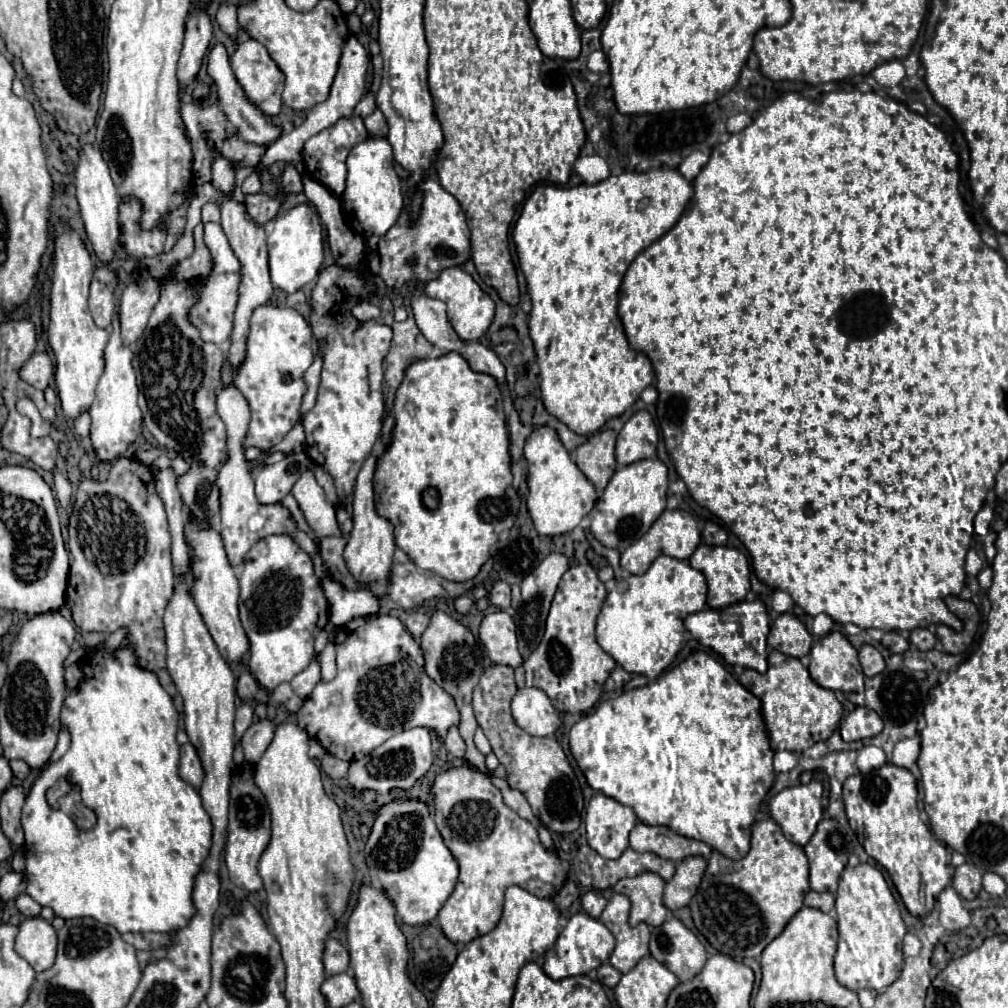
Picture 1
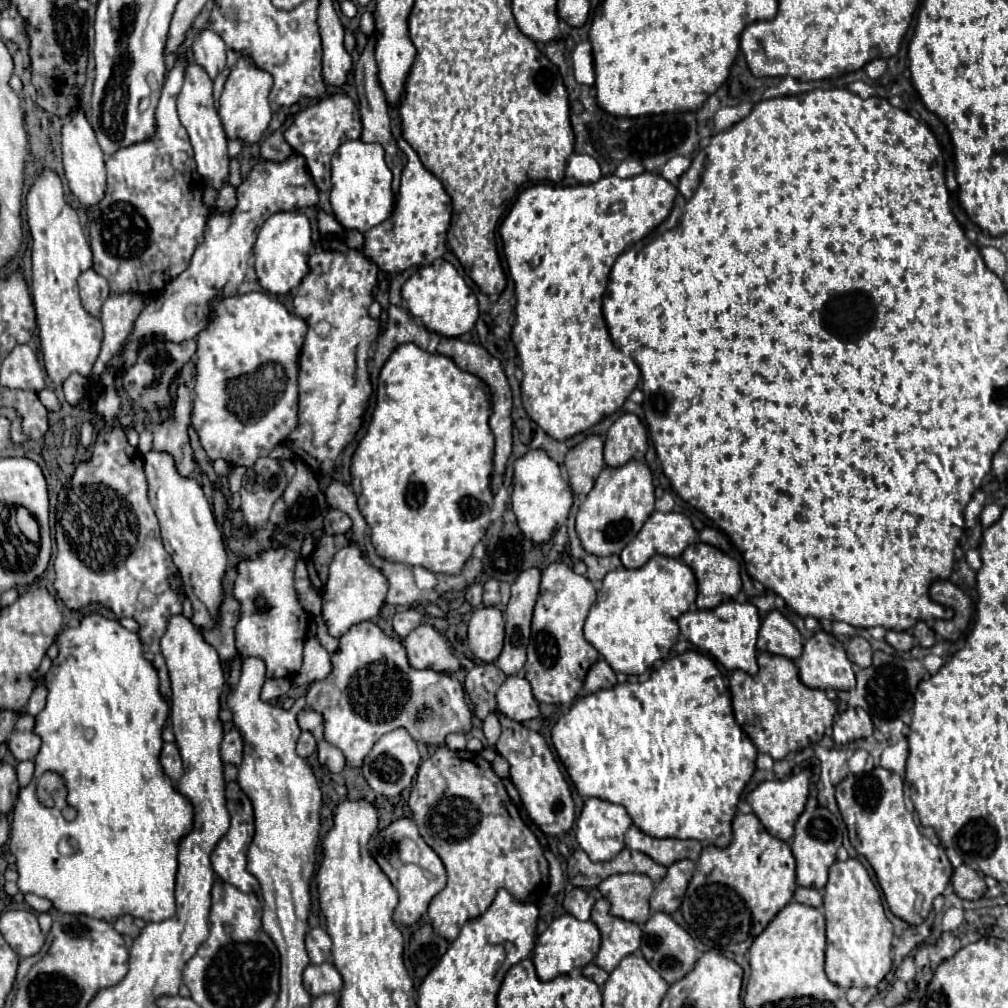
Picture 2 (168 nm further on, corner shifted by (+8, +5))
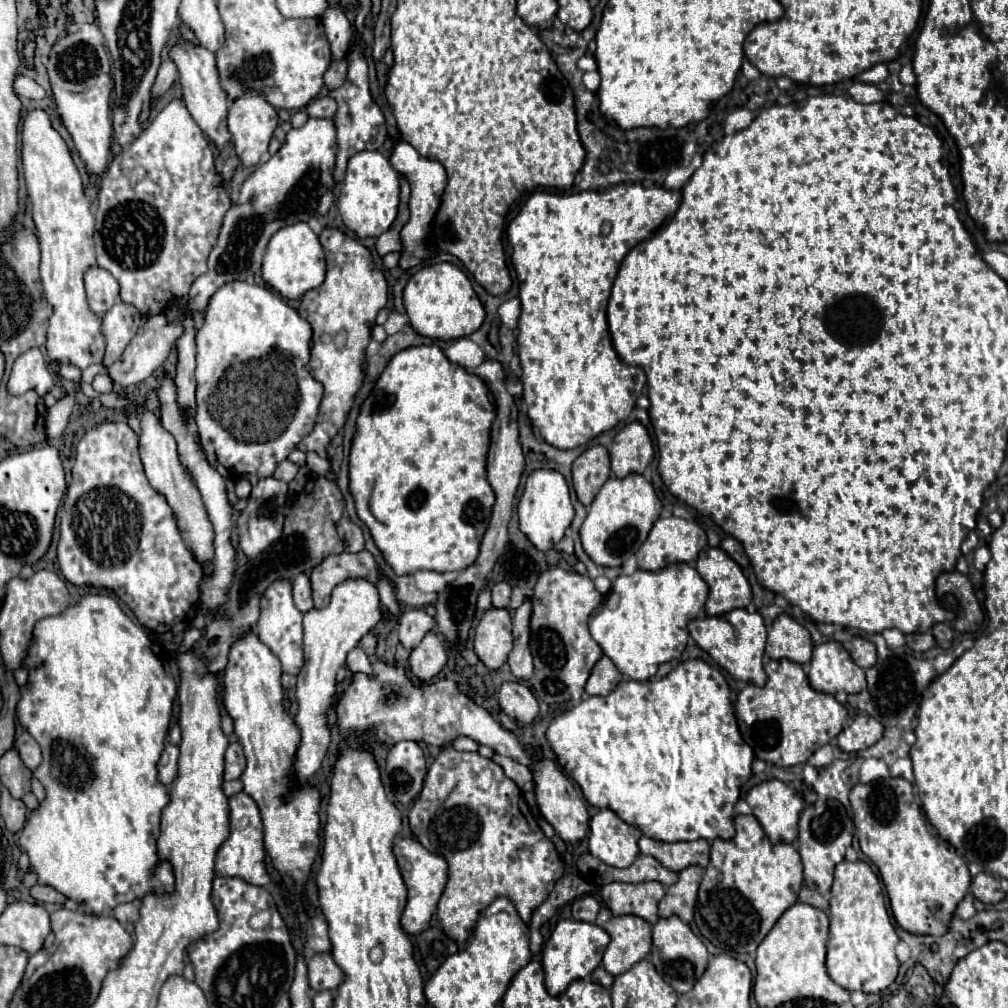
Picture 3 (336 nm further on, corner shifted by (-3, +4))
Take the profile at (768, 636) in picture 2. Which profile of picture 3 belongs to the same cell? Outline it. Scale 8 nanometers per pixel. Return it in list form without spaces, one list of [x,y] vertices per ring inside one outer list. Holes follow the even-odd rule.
[[[786,613],[776,617],[766,641],[766,655],[770,659],[788,659],[792,663],[804,665],[812,657],[812,647],[812,637],[800,623]]]

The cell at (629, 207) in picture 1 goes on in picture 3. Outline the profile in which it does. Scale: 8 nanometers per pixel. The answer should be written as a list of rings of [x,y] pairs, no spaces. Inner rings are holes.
[[[614,185],[614,187],[608,187],[606,191],[582,191],[582,193],[574,193],[574,195],[558,195],[558,193],[548,193],[548,191],[536,191],[530,195],[530,199],[526,201],[526,205],[522,207],[522,211],[508,223],[508,229],[506,229],[506,235],[508,235],[508,241],[512,245],[512,255],[510,255],[510,261],[514,265],[514,271],[516,271],[516,277],[518,277],[518,299],[522,303],[522,313],[520,313],[520,319],[518,319],[518,357],[520,357],[520,367],[522,367],[522,385],[524,385],[524,391],[522,391],[522,397],[528,405],[528,417],[530,421],[538,427],[542,439],[546,443],[550,443],[552,447],[556,449],[574,449],[578,445],[584,445],[588,443],[590,439],[594,439],[596,435],[616,427],[620,421],[624,421],[634,405],[636,405],[636,399],[644,393],[646,389],[646,375],[640,367],[632,367],[632,365],[626,365],[618,359],[614,347],[612,347],[612,341],[610,341],[610,333],[608,333],[608,323],[606,323],[606,305],[608,305],[608,297],[610,297],[610,291],[612,291],[612,283],[616,279],[616,273],[618,273],[618,267],[624,259],[624,255],[636,247],[636,243],[648,239],[658,227],[662,227],[664,223],[668,223],[668,219],[672,219],[672,215],[676,215],[676,207],[680,207],[680,193],[678,191],[668,191],[664,187],[642,187],[642,185]]]

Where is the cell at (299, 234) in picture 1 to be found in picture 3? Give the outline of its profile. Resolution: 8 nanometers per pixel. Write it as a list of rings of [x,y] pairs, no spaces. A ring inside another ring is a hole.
[[[296,223],[292,227],[280,229],[270,239],[262,261],[262,279],[272,289],[276,289],[284,299],[300,299],[306,291],[322,285],[324,271],[326,271],[326,261],[322,245],[318,241],[318,235],[306,223]]]

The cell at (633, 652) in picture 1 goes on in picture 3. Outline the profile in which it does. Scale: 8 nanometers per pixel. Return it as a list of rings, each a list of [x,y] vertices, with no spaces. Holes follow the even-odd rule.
[[[674,563],[660,571],[644,571],[638,569],[634,575],[620,575],[612,583],[612,591],[606,595],[604,603],[590,615],[590,635],[602,647],[604,655],[616,663],[616,669],[636,681],[648,681],[656,675],[658,665],[680,659],[682,651],[688,643],[688,617],[696,617],[698,611],[704,607],[708,597],[708,585],[700,579],[698,571],[692,569],[688,563]]]

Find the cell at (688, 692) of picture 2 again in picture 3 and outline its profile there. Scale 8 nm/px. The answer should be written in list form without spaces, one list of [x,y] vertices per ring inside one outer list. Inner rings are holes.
[[[688,659],[682,661],[678,667],[674,667],[666,677],[658,679],[658,681],[620,681],[618,687],[606,695],[606,697],[588,697],[582,703],[578,703],[574,709],[556,715],[548,729],[546,729],[546,741],[550,745],[550,749],[554,751],[554,755],[558,757],[558,763],[564,767],[564,771],[580,785],[584,799],[592,805],[592,807],[600,807],[600,809],[612,809],[622,821],[626,821],[628,825],[636,825],[640,827],[640,831],[650,837],[650,839],[658,839],[658,841],[694,841],[694,839],[730,839],[736,831],[734,831],[734,803],[740,797],[740,787],[750,779],[752,775],[752,749],[748,747],[748,743],[744,743],[744,739],[740,739],[740,731],[736,727],[736,717],[734,717],[734,707],[730,703],[730,687],[724,679],[724,675],[710,667],[708,663],[704,663],[702,659]]]

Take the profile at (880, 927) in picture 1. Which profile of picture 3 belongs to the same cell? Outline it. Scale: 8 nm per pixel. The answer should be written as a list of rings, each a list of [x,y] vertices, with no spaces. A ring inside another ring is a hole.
[[[842,861],[836,865],[830,897],[830,933],[826,943],[826,971],[834,983],[848,991],[880,993],[898,975],[894,947],[898,935],[890,923],[883,886],[864,861]]]

